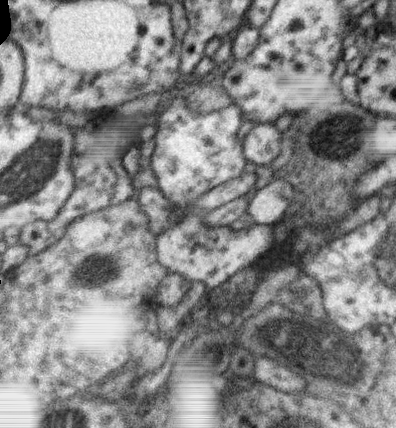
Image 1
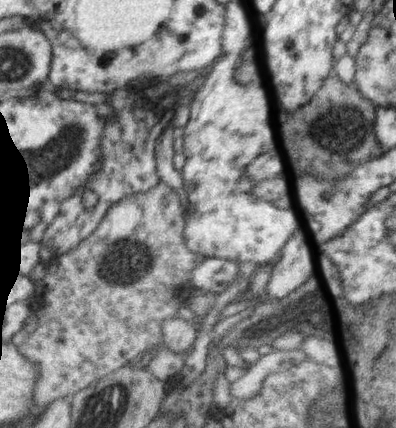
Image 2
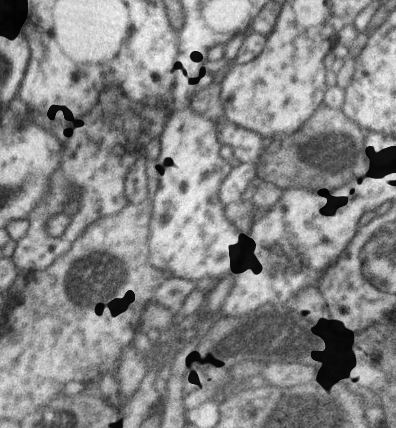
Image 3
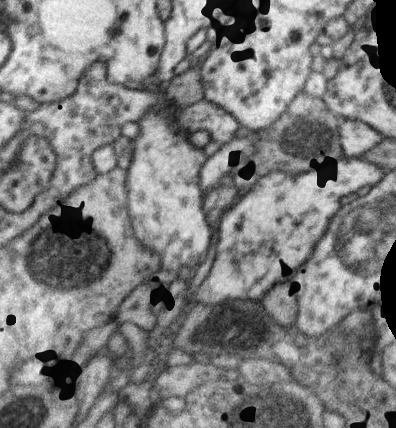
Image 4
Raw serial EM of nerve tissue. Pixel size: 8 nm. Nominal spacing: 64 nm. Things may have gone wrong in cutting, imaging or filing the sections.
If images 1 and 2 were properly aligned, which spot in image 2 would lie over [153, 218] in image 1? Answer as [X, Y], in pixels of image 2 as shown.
[182, 207]

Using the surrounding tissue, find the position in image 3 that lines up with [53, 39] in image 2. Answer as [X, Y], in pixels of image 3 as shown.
[32, 40]

